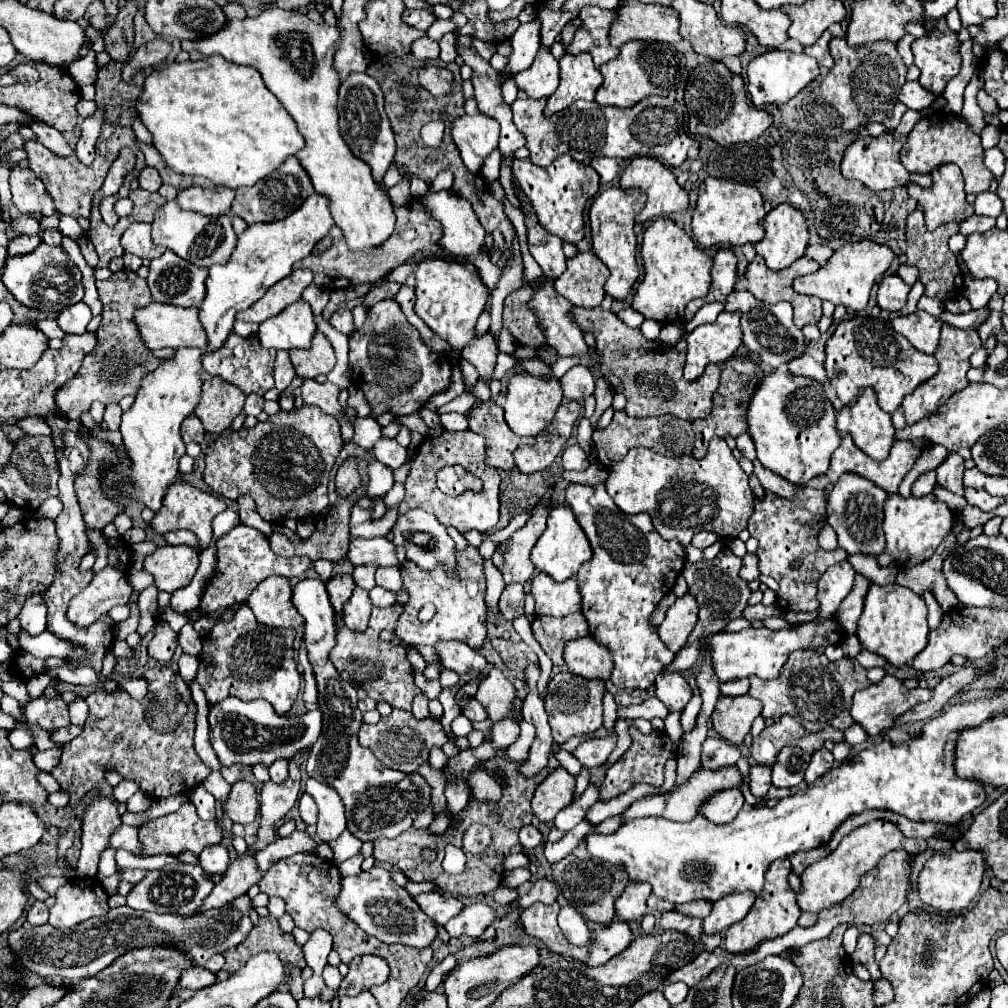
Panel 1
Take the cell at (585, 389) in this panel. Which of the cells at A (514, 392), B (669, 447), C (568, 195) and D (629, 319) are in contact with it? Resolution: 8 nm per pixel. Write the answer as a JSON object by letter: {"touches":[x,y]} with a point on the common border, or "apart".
{"A":{"touches":[561,389]},"B":"apart","C":"apart","D":"apart"}

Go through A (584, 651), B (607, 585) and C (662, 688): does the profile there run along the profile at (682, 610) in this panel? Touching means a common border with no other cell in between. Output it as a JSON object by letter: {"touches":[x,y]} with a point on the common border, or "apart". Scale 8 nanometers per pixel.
{"A":"apart","B":{"touches":[663,642]},"C":"apart"}

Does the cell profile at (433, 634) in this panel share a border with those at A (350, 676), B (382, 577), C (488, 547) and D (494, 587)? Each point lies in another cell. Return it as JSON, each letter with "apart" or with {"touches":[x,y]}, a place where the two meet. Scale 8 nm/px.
{"A":{"touches":[397,619]},"B":{"touches":[400,576]},"C":{"touches":[479,553]},"D":{"touches":[485,588]}}

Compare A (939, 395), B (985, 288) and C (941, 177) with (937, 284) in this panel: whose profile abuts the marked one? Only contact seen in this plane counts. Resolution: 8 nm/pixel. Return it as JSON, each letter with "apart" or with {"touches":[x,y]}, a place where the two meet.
{"A":"apart","B":{"touches":[963,286]},"C":{"touches":[937,226]}}

